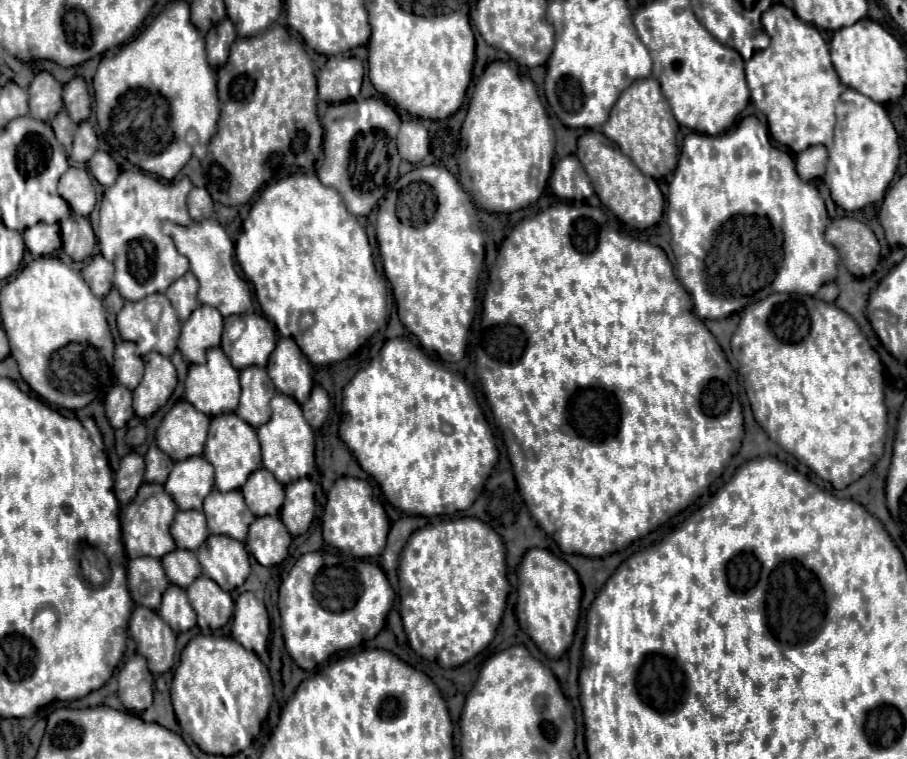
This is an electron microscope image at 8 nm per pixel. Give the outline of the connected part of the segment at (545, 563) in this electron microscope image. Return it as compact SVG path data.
M530 548L526 552L524 560L518 566L516 618L522 630L540 648L540 652L544 652L552 660L558 660L572 644L578 614L580 614L581 596L582 588L580 588L578 574L572 570L568 562L540 548Z

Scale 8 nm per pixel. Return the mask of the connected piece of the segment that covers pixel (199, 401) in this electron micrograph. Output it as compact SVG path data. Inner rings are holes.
M220 348L208 350L208 360L204 364L192 364L186 376L186 400L192 402L200 412L208 416L234 412L240 400L240 382L238 382L238 370L224 358L224 352Z

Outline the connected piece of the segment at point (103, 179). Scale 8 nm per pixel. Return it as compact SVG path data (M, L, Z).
M98 150L90 160L88 160L88 170L94 174L94 178L102 184L102 186L110 186L118 174L120 168L118 164L112 160L112 156L104 150Z

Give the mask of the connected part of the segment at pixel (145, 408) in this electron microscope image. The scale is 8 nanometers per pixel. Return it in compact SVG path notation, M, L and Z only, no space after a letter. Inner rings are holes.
M150 352L144 356L144 378L134 390L134 410L140 418L152 416L162 408L176 388L176 368L168 356Z

